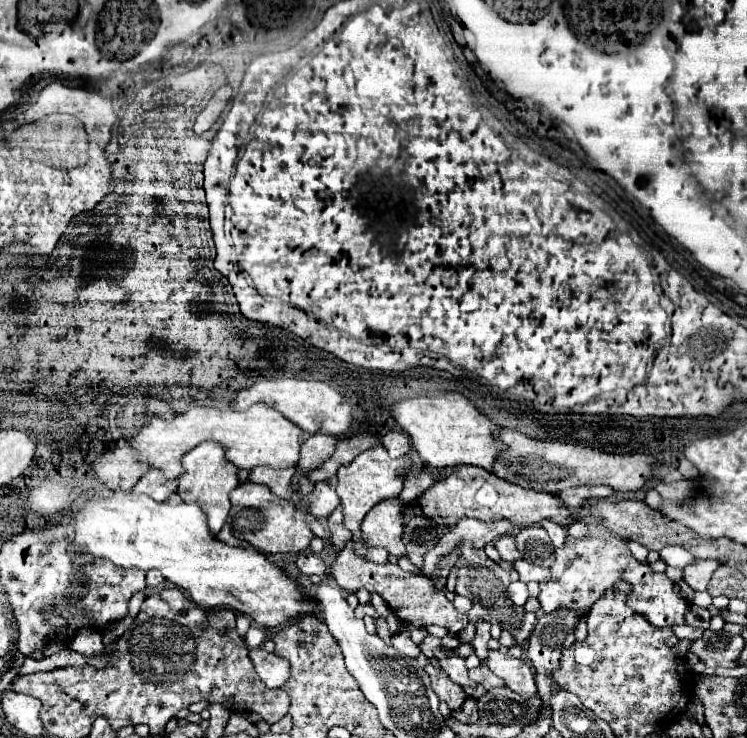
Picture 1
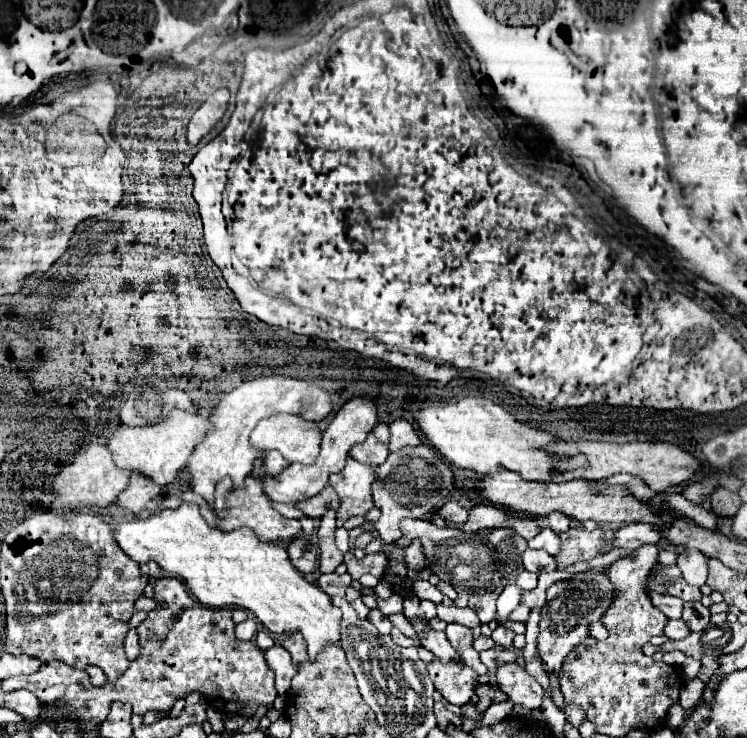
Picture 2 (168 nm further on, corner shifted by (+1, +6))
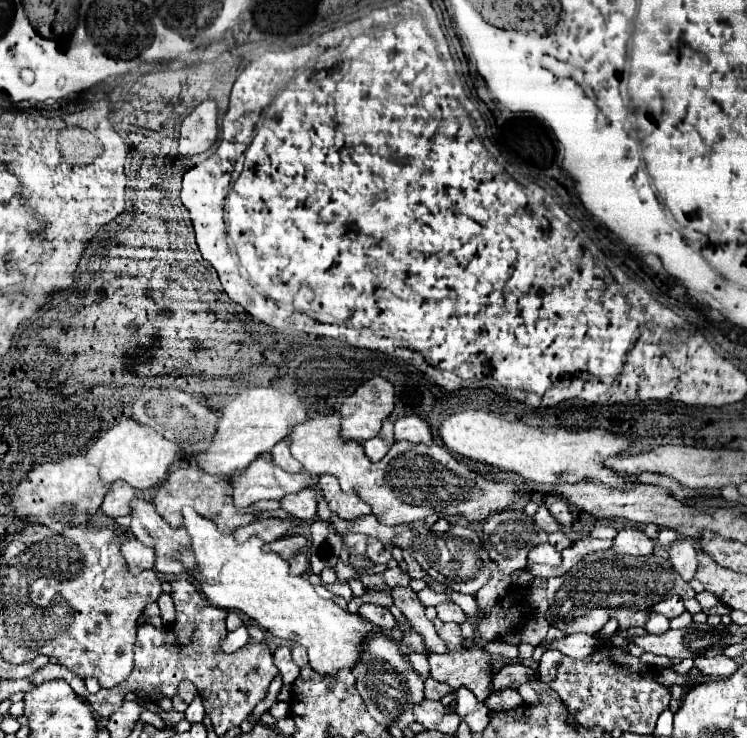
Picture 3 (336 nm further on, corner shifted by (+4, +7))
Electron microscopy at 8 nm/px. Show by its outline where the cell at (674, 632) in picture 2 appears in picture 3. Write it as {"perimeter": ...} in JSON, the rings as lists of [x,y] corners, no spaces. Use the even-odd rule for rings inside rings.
{"perimeter":[[[650,612],[650,618],[646,620],[646,632],[650,632],[650,634],[662,634],[662,632],[666,632],[670,626],[668,626],[668,618],[666,616],[662,616],[662,614],[654,614],[654,612]]]}

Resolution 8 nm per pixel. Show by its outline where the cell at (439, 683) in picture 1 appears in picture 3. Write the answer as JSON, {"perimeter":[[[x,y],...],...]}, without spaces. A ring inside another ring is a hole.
{"perimeter":[[[482,646],[462,648],[458,652],[430,654],[430,674],[434,680],[458,690],[466,686],[480,702],[490,696],[490,678],[494,676],[494,658]]]}

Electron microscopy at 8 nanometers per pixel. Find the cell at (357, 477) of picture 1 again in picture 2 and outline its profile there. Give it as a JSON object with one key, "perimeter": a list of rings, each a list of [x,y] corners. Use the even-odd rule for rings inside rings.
{"perimeter":[[[347,459],[345,467],[331,475],[329,483],[335,487],[341,505],[337,509],[337,525],[341,527],[349,517],[365,515],[373,507],[371,483],[377,479],[375,465]]]}

